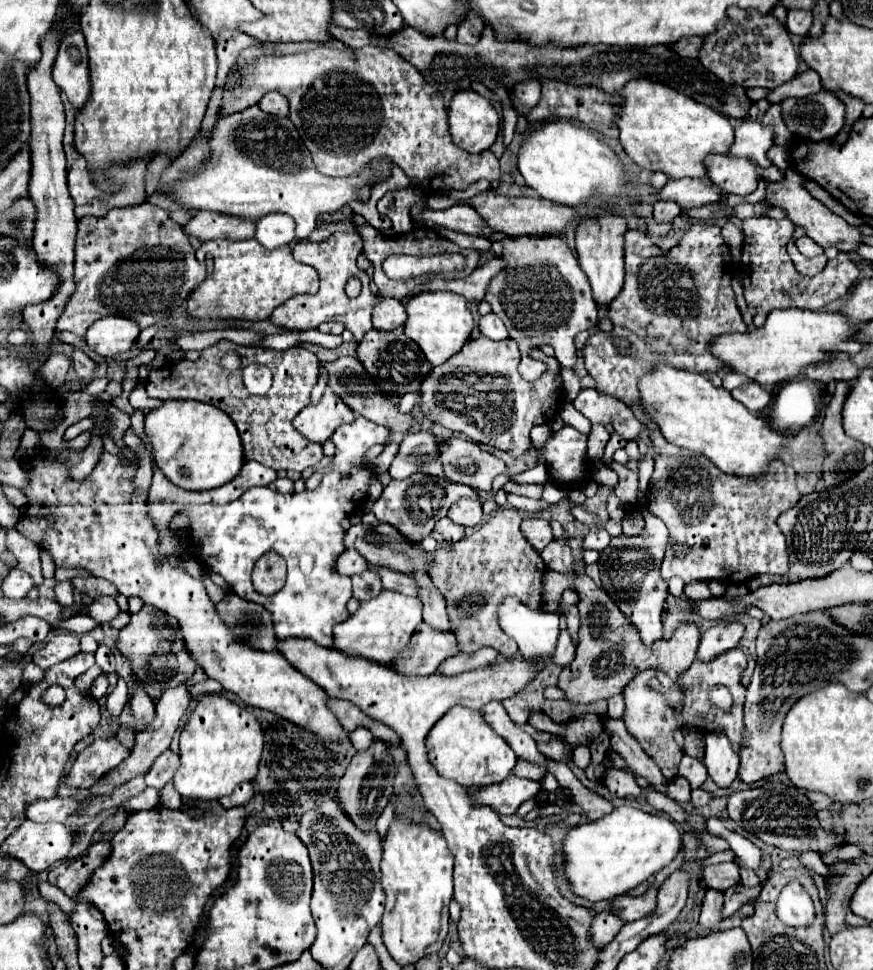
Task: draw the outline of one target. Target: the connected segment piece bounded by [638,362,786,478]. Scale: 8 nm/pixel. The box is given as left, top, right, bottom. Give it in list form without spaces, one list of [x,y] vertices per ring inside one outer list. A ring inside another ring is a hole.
[[[658,362],[652,366],[652,372],[638,382],[638,390],[644,412],[658,424],[670,444],[708,456],[722,472],[754,478],[778,458],[778,450],[786,444],[786,436],[772,430],[762,416],[748,412],[748,408],[732,400],[728,390],[712,386],[702,374]]]

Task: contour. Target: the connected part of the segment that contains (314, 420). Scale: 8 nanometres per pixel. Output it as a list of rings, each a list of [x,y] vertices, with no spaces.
[[[326,388],[324,398],[318,404],[304,408],[292,424],[306,440],[324,444],[326,440],[330,440],[338,426],[350,424],[354,422],[354,418],[354,412],[334,392],[330,392],[330,388]]]

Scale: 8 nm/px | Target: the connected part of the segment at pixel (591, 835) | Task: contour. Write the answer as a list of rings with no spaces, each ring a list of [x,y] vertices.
[[[616,806],[608,816],[570,828],[564,842],[564,876],[570,892],[590,900],[610,900],[626,894],[660,868],[668,866],[680,852],[682,838],[676,824],[666,816],[654,816],[632,806]]]

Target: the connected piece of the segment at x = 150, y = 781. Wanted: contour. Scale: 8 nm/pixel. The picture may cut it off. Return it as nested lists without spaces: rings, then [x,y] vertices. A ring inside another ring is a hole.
[[[166,750],[162,756],[158,756],[158,760],[152,764],[150,772],[146,774],[146,784],[160,790],[168,780],[172,780],[179,763],[179,755],[172,750]]]

